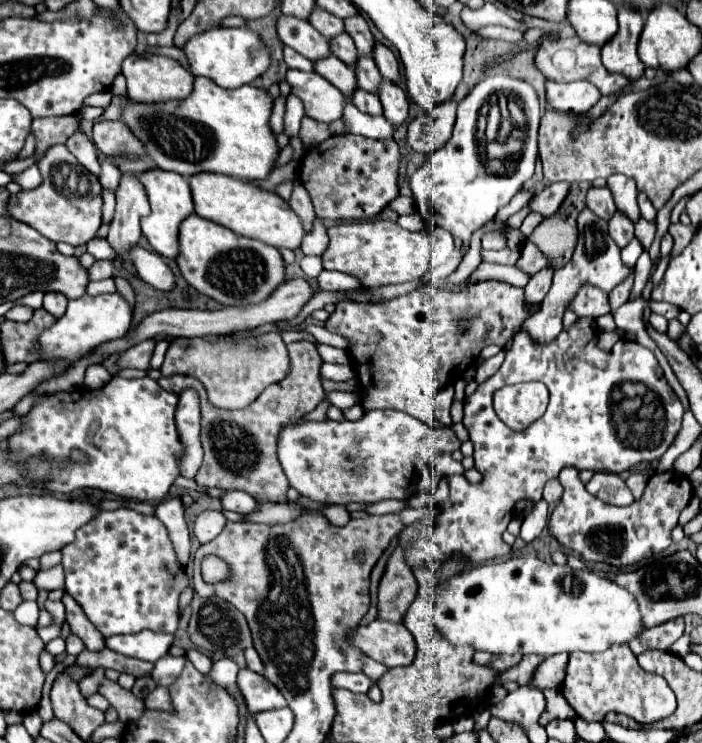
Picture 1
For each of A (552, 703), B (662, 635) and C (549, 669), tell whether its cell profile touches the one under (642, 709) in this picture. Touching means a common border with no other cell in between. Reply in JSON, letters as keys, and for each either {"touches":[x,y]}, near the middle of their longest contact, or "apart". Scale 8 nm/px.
{"A":{"touches":[567,702]},"B":{"touches":[632,651]},"C":{"touches":[565,672]}}

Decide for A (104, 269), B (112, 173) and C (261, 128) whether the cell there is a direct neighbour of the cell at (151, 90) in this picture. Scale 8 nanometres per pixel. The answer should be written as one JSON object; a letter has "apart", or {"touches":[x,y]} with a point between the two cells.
{"A":"apart","B":"apart","C":{"touches":[167,100]}}

